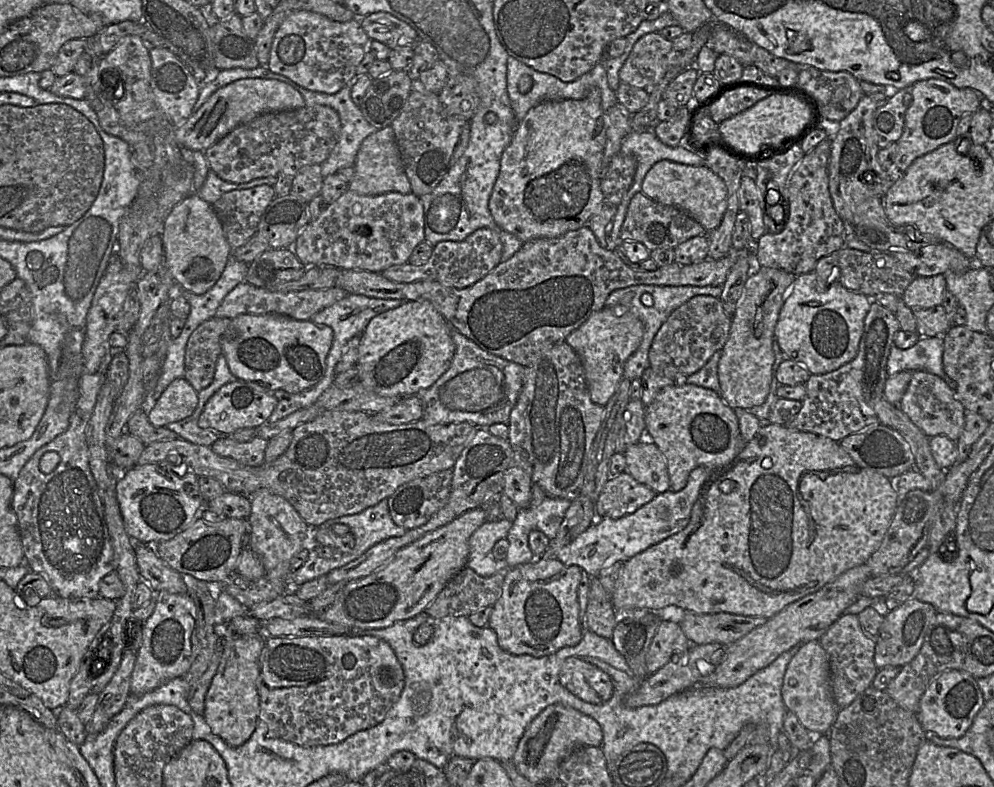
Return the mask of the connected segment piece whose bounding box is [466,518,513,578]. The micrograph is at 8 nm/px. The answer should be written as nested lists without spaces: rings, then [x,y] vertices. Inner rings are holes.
[[[505,518],[491,522],[486,521],[477,530],[475,530],[469,538],[469,556],[466,567],[472,569],[479,576],[485,578],[495,574],[500,569],[500,563],[505,562],[496,561],[492,555],[492,549],[498,540],[507,537],[512,523],[513,522],[510,522]]]

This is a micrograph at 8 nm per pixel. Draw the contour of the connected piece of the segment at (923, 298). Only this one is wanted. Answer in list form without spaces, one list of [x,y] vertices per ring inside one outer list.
[[[943,274],[916,277],[901,298],[911,309],[928,309],[942,304],[946,290],[947,283]]]

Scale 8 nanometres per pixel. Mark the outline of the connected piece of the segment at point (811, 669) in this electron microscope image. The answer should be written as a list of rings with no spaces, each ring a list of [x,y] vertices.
[[[818,640],[803,644],[789,662],[782,697],[787,710],[793,712],[813,736],[828,735],[839,709],[831,690],[829,658]]]

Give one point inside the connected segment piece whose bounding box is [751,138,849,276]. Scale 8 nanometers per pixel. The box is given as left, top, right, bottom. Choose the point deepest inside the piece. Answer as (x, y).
(813, 230)

